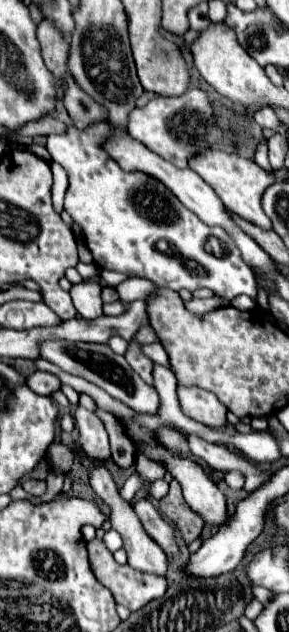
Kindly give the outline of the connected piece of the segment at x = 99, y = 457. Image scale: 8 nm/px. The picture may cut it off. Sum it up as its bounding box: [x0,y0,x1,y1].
[75,407,111,461]

